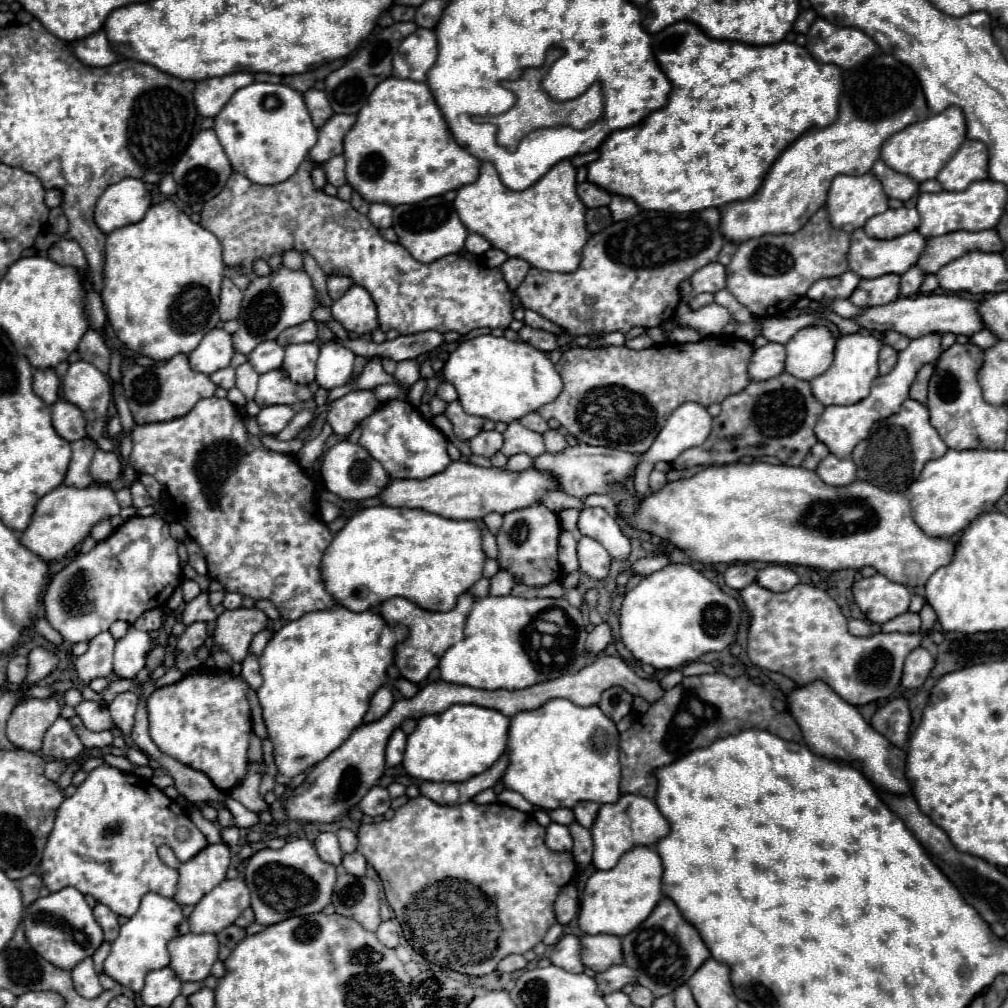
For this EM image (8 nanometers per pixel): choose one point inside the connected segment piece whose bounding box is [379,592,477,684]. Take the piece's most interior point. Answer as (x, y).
(430, 633)

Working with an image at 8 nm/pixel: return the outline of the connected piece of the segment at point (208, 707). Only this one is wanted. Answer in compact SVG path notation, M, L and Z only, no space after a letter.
M197 668L193 674L185 674L179 682L163 688L155 688L153 694L147 698L147 710L149 710L149 734L151 740L163 750L167 756L179 760L181 764L187 764L195 770L205 772L211 782L223 790L229 792L237 784L241 784L247 778L249 772L249 738L251 738L251 706L247 700L249 684L241 678L231 674L231 670L211 670L211 668Z

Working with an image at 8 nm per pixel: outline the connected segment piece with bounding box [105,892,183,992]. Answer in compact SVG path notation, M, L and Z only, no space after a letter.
M145 894L141 898L139 910L121 926L117 940L111 944L111 954L105 960L105 974L111 976L121 986L141 992L147 972L169 966L167 942L179 934L179 924L183 920L183 908L173 900L161 894Z

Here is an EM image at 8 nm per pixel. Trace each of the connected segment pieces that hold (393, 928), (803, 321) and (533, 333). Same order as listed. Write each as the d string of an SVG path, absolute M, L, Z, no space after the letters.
M397 918L381 922L381 926L377 928L377 936L379 936L381 944L387 944L389 948L397 948L403 938L403 930L401 930L401 924L397 922Z
M803 314L797 318L759 318L757 322L759 322L759 332L769 342L779 342L779 344L787 344L791 340L791 336L795 336L801 328L811 326L811 324L827 324L835 334L839 334L835 324L821 320L813 314Z
M523 326L519 330L519 338L543 352L553 352L557 350L557 336L551 334L551 332L545 332L545 330L537 330L537 328L531 328L531 326Z

